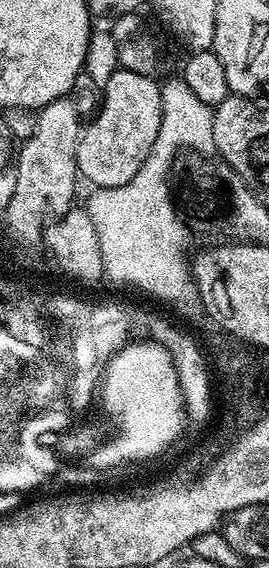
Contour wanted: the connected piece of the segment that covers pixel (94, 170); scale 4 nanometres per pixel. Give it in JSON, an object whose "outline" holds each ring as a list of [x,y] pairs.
{"outline":[[[117,68],[103,83],[105,98],[93,122],[84,126],[77,143],[77,172],[93,187],[119,187],[127,175],[135,174],[147,159],[161,126],[161,85],[130,69]]]}

